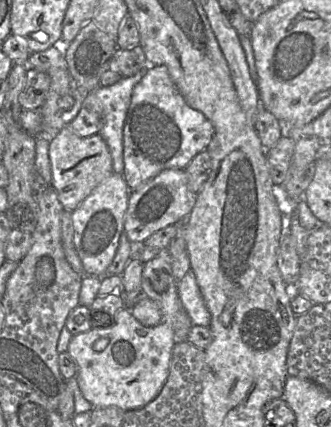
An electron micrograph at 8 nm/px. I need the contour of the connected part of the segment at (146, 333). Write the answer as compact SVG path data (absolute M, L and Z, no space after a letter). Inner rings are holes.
M120 309L109 327L91 328L75 335L69 342L67 353L75 360L78 386L84 398L94 408L116 407L122 410L143 408L161 392L170 372L172 350L175 346L174 331L169 322L162 321L154 327L145 327L138 322L130 309ZM101 337L109 339L108 346L102 352L93 349L95 341Z

